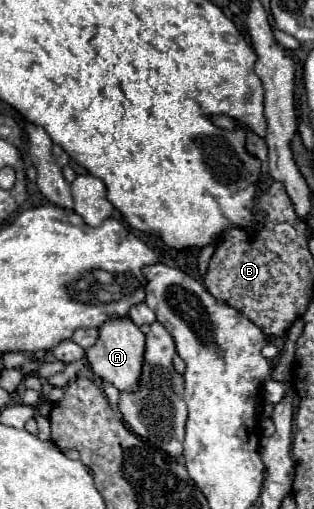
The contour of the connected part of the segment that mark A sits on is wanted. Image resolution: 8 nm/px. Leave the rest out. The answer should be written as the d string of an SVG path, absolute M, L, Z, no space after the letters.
M109 319L99 327L99 339L93 347L87 349L87 361L91 371L105 383L111 383L119 391L137 391L139 377L143 367L145 353L145 335L131 319Z

